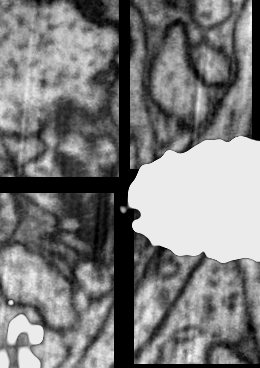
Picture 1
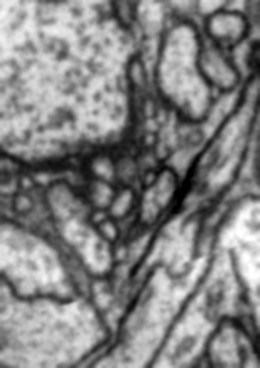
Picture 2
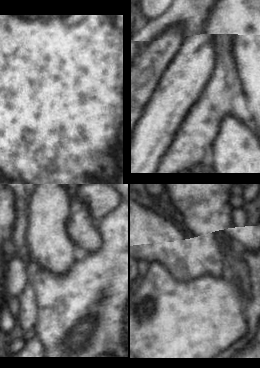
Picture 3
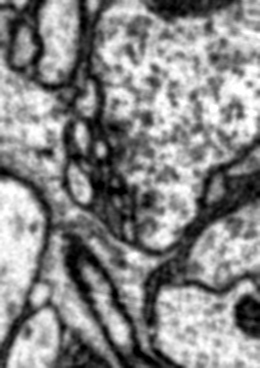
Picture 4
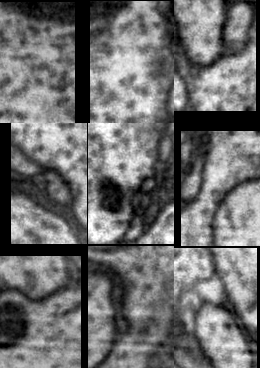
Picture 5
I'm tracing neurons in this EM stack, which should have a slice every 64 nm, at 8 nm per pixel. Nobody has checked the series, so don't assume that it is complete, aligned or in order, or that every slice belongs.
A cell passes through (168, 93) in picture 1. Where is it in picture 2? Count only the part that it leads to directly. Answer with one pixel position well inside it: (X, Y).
(180, 80)

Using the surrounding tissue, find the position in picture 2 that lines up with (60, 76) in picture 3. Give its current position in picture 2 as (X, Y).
(73, 65)

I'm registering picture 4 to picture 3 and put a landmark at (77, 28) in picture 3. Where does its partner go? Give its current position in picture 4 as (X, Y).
(159, 13)

